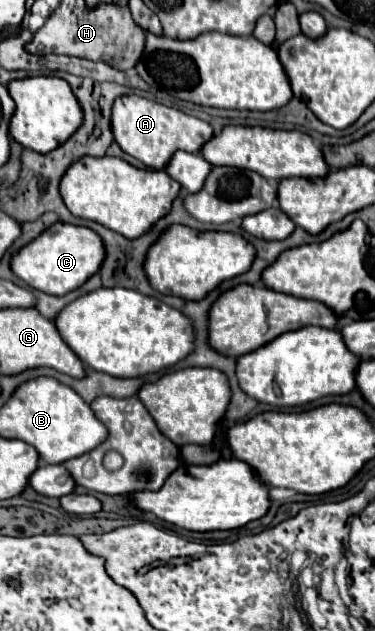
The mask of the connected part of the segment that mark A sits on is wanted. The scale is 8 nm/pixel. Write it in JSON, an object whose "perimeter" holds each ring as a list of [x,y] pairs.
{"perimeter":[[[123,95],[113,101],[111,133],[115,143],[119,143],[119,147],[127,155],[139,159],[151,169],[163,169],[177,149],[197,153],[201,145],[211,139],[213,129],[205,121],[193,115],[187,115],[179,109],[149,101],[139,95]]]}

